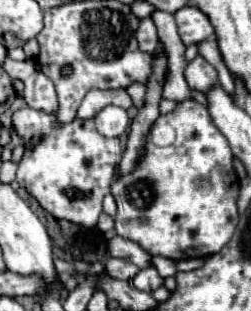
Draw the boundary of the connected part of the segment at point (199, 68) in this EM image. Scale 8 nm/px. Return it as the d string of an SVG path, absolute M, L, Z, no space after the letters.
M197 55L185 69L185 81L189 83L191 89L205 93L217 83L217 71L201 55Z

